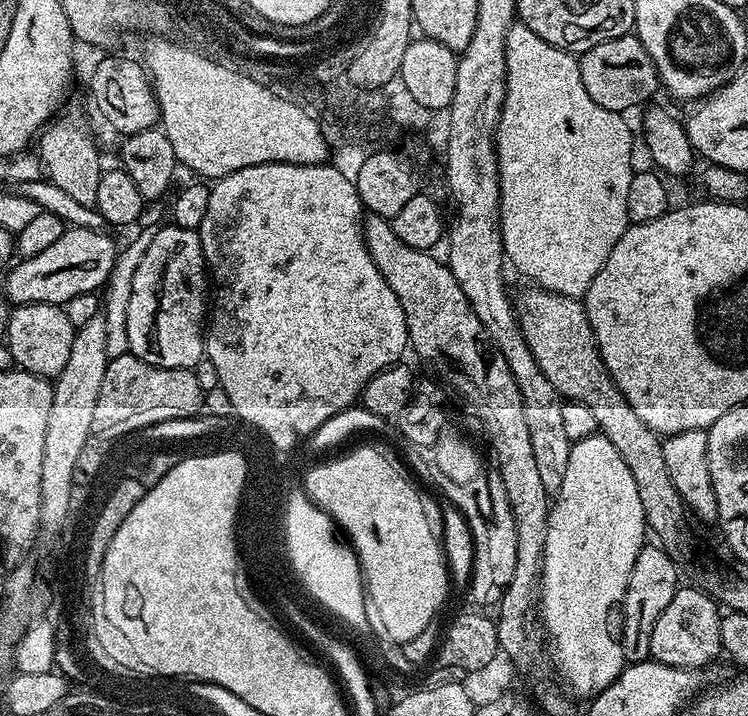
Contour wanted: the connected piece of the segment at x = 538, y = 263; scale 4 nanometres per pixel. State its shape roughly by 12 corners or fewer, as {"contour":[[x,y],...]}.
{"contour":[[525,24],[496,127],[504,259],[583,297],[632,128]]}

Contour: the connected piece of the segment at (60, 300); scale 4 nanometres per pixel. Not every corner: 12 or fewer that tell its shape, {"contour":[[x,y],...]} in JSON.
{"contour":[[65,227],[7,269],[13,305],[63,304],[108,282],[118,244]]}

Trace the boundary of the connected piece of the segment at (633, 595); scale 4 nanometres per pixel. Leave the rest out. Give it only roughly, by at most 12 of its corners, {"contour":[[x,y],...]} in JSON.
{"contour":[[645,543],[624,595],[620,645],[650,657],[654,626],[682,584],[677,561]]}

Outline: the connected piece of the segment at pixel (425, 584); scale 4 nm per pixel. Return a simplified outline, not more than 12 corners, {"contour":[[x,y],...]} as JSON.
{"contour":[[378,449],[303,473],[352,532],[371,635],[398,645],[450,589],[437,529]]}

